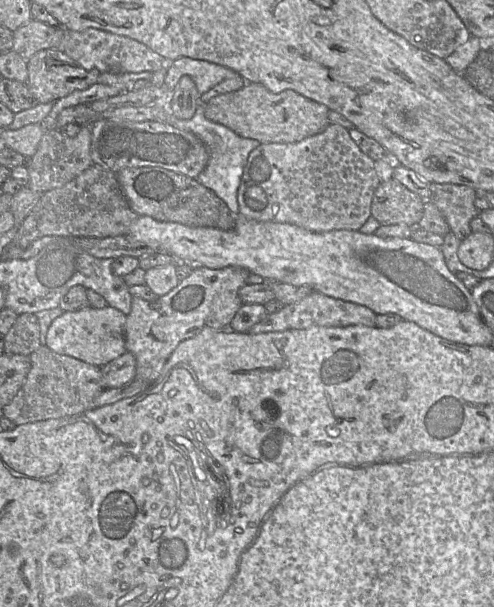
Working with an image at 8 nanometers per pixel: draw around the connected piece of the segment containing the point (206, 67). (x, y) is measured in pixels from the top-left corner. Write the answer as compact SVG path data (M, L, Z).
M181 57L167 63L164 87L167 90L174 90L180 78L185 75L193 80L200 96L223 80L239 74L219 64Z

